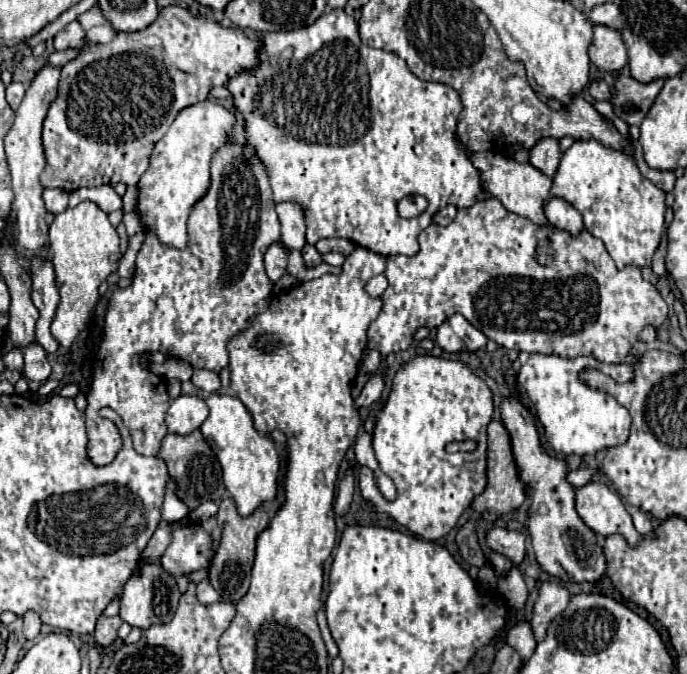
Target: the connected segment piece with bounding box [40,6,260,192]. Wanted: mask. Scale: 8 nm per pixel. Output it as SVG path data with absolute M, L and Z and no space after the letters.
M166 6L160 10L158 18L146 28L146 30L140 30L140 32L118 32L116 38L110 42L110 44L92 44L90 48L82 50L78 58L74 58L72 62L68 62L64 68L62 68L62 76L60 76L60 84L58 84L58 98L52 102L50 110L48 110L48 116L44 120L44 130L42 130L42 146L44 146L44 154L46 154L46 168L42 172L42 186L44 188L62 188L66 192L72 192L72 190L78 190L78 188L94 188L94 186L102 186L102 184L110 184L116 186L116 184L126 184L126 186L138 186L138 180L142 178L142 174L148 170L150 166L150 154L156 146L156 142L168 132L170 124L174 122L176 114L180 110L184 110L186 106L194 106L198 102L204 102L208 98L208 92L214 88L214 86L224 86L232 76L236 76L242 70L246 68L252 68L258 64L258 48L260 48L260 42L254 34L246 34L244 30L240 28L228 28L228 26L222 26L218 22L208 22L208 20L202 20L202 18L196 18L192 16L186 8L180 8L180 6Z

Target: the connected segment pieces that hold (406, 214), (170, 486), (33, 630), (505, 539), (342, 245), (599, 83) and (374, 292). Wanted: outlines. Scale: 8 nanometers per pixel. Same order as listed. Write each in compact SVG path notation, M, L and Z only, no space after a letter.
M406 196L406 198L402 198L400 202L398 202L398 214L402 216L402 218L414 218L414 216L418 216L420 212L424 212L424 208L426 208L426 198L424 196Z
M172 478L166 484L166 496L164 496L164 504L162 504L162 520L164 522L176 522L182 520L190 514L190 508L178 498L178 482L174 482Z
M26 612L24 616L24 636L26 640L34 640L38 634L40 634L40 626L42 626L42 620L38 618L36 612Z
M492 528L488 532L488 546L502 554L504 558L508 558L514 566L518 566L524 560L524 534L520 532L510 532L510 530L502 530L502 528Z
M324 238L316 244L316 250L320 254L328 254L328 252L340 252L340 254L350 254L356 248L354 242L350 240L342 240L342 238Z
M594 80L588 84L588 92L594 100L608 100L610 98L610 86L604 80Z
M378 274L374 278L370 278L370 282L366 282L366 292L372 296L372 298L378 298L384 290L386 290L388 282L386 282L386 276L384 274Z

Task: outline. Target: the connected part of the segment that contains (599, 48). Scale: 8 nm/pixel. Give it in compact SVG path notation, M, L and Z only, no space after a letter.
M596 24L594 38L590 44L590 60L600 70L608 70L608 72L622 70L628 64L628 54L622 34L614 28Z

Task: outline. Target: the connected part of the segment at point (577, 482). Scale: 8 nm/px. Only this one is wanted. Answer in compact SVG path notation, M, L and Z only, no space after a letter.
M576 468L576 470L568 472L568 482L570 482L574 488L580 488L580 486L588 484L596 474L598 474L596 468Z

